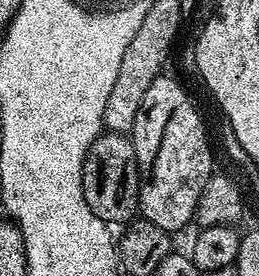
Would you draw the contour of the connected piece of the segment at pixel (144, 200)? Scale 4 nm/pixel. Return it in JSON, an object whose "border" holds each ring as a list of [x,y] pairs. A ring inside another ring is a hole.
{"border":[[[160,76],[152,80],[148,92],[144,92],[144,100],[140,104],[140,112],[136,116],[136,127],[162,126],[162,135],[158,138],[158,151],[150,162],[150,175],[141,179],[138,188],[138,204],[141,217],[152,224],[164,228],[168,232],[182,230],[194,222],[194,213],[200,200],[200,192],[204,192],[204,184],[208,184],[210,175],[215,173],[214,158],[210,155],[210,142],[206,139],[206,126],[198,115],[192,99],[186,95],[186,90],[174,78]]]}

